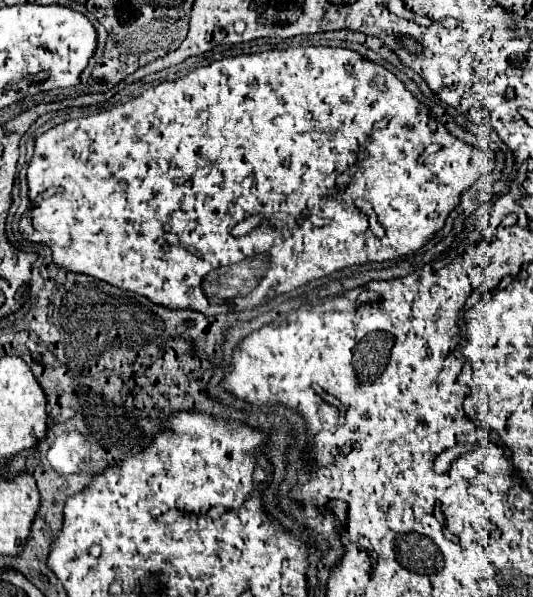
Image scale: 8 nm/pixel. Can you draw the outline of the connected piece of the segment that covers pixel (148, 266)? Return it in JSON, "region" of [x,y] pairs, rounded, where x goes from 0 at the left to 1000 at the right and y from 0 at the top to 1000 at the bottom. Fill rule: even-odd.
{"region":[[[610,77],[540,79],[538,84],[507,82],[490,87],[490,90],[456,90],[456,94],[433,94],[433,97],[407,101],[407,104],[400,104],[392,111],[381,111],[381,114],[370,114],[358,124],[340,127],[340,131],[332,131],[325,137],[306,137],[306,141],[298,141],[291,147],[280,147],[265,161],[257,161],[257,164],[250,164],[250,168],[242,168],[235,174],[212,178],[208,184],[197,184],[189,191],[174,191],[174,194],[163,194],[163,198],[144,198],[144,201],[118,204],[118,208],[88,218],[84,224],[77,224],[66,235],[66,258],[62,258],[62,265],[54,271],[54,281],[51,281],[58,348],[54,348],[51,362],[39,365],[36,382],[39,382],[43,399],[51,399],[51,402],[58,399],[58,405],[88,409],[99,419],[103,442],[118,446],[122,452],[156,456],[156,459],[189,466],[189,469],[197,469],[197,472],[205,472],[212,479],[250,486],[250,489],[280,499],[280,503],[287,503],[291,509],[302,509],[302,513],[313,513],[313,516],[362,516],[362,519],[381,523],[385,529],[396,529],[396,526],[411,526],[411,523],[426,519],[426,516],[403,519],[400,509],[392,509],[388,496],[381,492],[377,472],[381,472],[381,466],[396,452],[403,452],[411,446],[426,446],[426,442],[448,439],[456,432],[471,432],[475,425],[486,425],[486,422],[501,422],[508,429],[501,459],[493,462],[493,469],[482,476],[482,482],[467,496],[448,499],[448,503],[467,503],[467,506],[448,506],[448,513],[463,509],[463,516],[471,516],[471,513],[482,513],[482,509],[493,509],[493,506],[516,499],[520,492],[546,489],[550,482],[568,479],[572,472],[583,472],[591,466],[614,462],[614,459],[621,459],[629,452],[640,452],[640,449],[651,449],[651,446],[662,446],[662,442],[719,439],[719,436],[737,436],[737,432],[756,429],[756,425],[771,425],[771,422],[786,419],[812,395],[812,389],[820,389],[835,375],[835,365],[854,348],[854,342],[861,338],[865,322],[872,322],[906,291],[921,291],[925,278],[929,278],[925,251],[917,251],[917,248],[906,248],[906,251],[884,248],[880,241],[872,241],[861,231],[846,228],[827,208],[812,221],[805,214],[805,188],[801,188],[801,181],[782,164],[775,164],[775,157],[756,144],[756,137],[745,134],[741,124],[734,124],[726,114],[719,114],[719,111],[681,97],[681,94],[674,94],[670,87],[647,80]],[[576,221],[583,221],[583,231],[591,231],[591,238],[583,238],[583,245],[576,245],[572,231],[568,231]],[[463,224],[482,224],[486,235],[471,238]],[[677,241],[687,243],[687,261],[674,271],[675,280],[662,295],[662,305],[645,312],[636,325],[629,325],[625,315],[629,315],[632,295],[670,271]],[[809,241],[820,241],[824,251],[794,258],[797,248],[809,245]],[[482,352],[493,352],[493,358],[508,362],[508,365],[501,365],[475,389],[447,399],[433,395],[432,389],[426,389],[430,382],[435,384],[447,375],[448,367],[460,367],[463,362],[477,360]],[[310,392],[328,392],[332,395],[332,409],[317,409],[317,402],[310,402]]]}

